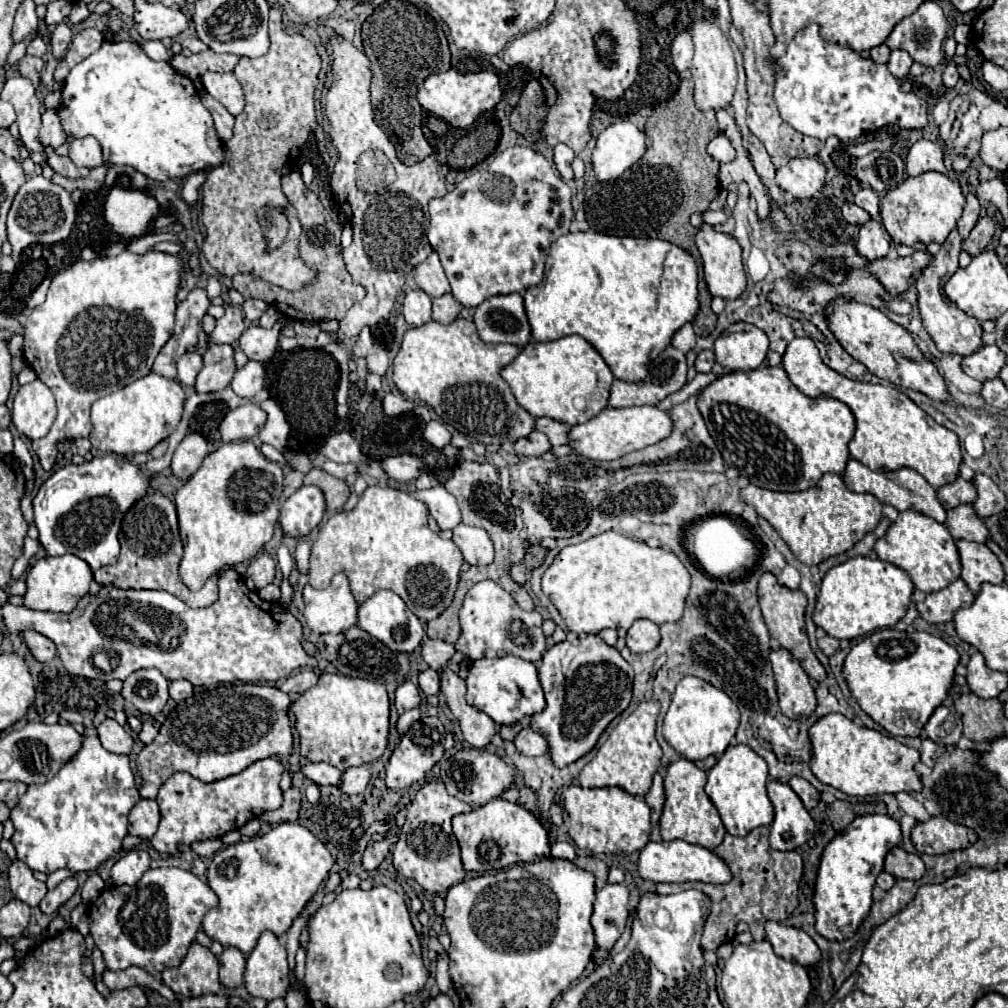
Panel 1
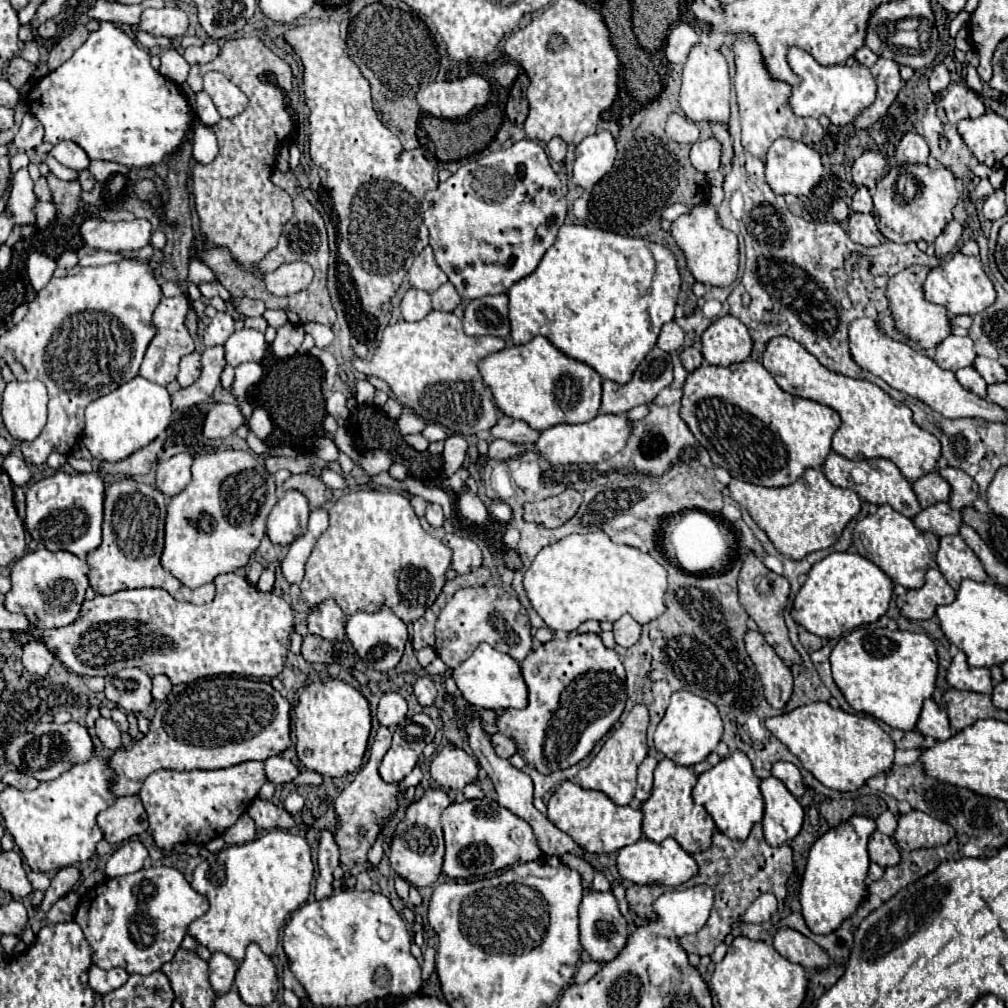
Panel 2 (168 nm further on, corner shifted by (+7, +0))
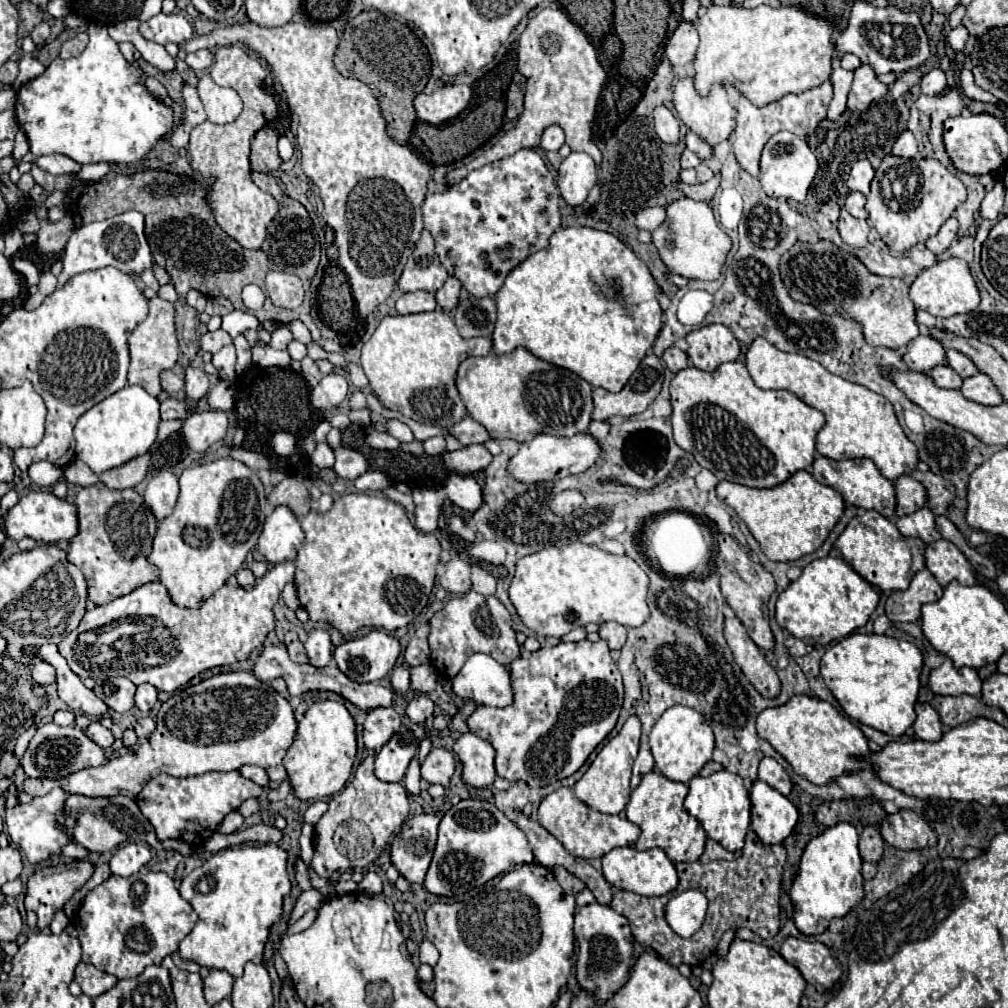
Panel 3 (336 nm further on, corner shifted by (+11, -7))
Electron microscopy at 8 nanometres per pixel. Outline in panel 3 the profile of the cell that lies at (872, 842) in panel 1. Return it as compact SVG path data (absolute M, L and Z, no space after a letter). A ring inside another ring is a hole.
M837 823L823 835L813 837L801 857L799 875L791 887L791 899L795 905L793 921L803 935L819 935L827 929L835 917L845 917L863 899L861 855L857 849L859 833L849 823Z

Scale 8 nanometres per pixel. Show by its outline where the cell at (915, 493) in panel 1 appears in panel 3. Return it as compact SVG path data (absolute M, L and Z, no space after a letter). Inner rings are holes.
M817 455L815 463L813 463L813 477L817 481L833 487L835 491L839 491L843 495L843 499L845 499L847 505L855 505L855 507L863 507L863 509L875 509L883 517L889 517L889 519L895 517L895 505L897 505L895 485L879 473L877 465L871 459L833 461L829 457Z

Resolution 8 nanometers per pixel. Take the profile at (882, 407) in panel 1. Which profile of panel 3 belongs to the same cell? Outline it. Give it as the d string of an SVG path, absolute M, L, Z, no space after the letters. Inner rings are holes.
M757 337L747 349L747 369L761 389L785 389L805 401L809 407L825 415L825 427L817 435L817 451L829 459L871 459L877 469L895 481L901 475L911 475L919 463L919 451L901 429L893 405L879 393L863 385L845 381L829 373L821 363L807 359L799 353L779 351L775 345Z

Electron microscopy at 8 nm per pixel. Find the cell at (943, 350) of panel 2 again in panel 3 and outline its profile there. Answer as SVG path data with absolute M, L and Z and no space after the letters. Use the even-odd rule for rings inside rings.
M919 335L913 345L907 345L903 359L909 369L929 373L937 365L947 365L947 349L937 339Z

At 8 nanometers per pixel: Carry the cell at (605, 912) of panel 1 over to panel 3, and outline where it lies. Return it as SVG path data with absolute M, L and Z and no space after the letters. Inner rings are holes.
M591 903L585 907L579 907L575 911L575 939L577 939L577 981L583 989L595 993L597 1001L607 1001L629 977L629 967L631 967L631 957L633 957L633 935L629 929L629 923L623 915L615 913L609 905L601 903Z

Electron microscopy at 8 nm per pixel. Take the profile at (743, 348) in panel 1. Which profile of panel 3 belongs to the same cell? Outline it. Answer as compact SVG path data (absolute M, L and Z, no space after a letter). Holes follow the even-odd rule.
M707 325L687 335L687 355L691 365L703 371L713 371L725 361L737 361L741 347L733 331L725 325Z

